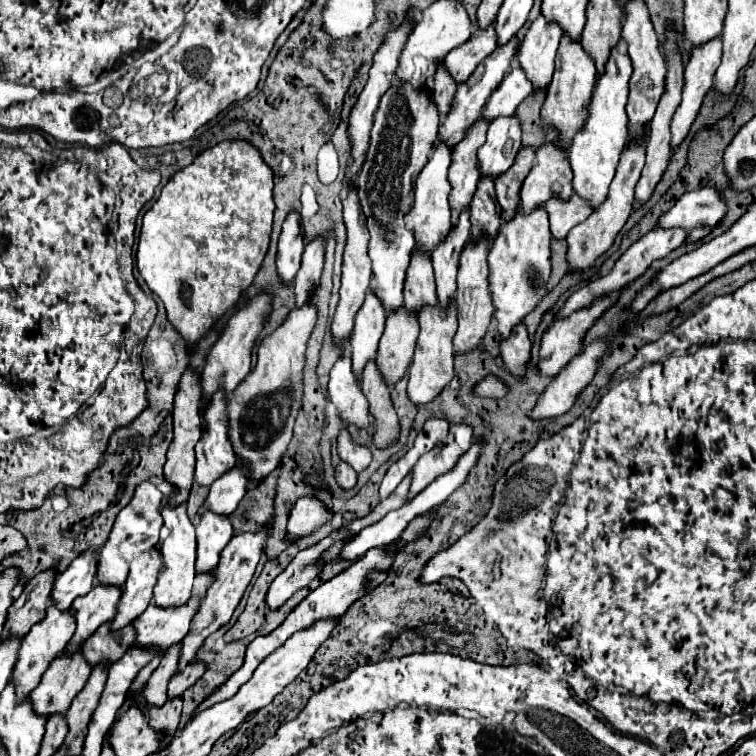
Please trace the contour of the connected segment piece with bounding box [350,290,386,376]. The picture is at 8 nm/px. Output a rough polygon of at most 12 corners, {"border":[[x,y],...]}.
{"border":[[368,290],[356,314],[350,356],[356,376],[376,356],[386,312]]}

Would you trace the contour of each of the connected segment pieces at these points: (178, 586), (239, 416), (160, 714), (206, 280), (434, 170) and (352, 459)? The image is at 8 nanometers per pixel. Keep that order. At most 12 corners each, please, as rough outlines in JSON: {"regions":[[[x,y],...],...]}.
{"regions":[[[188,502],[162,508],[170,536],[154,604],[186,604],[194,580],[196,534]],[[316,306],[290,310],[228,396],[254,480],[282,460],[302,406]],[[168,698],[164,706],[150,706],[150,726],[166,732],[170,742],[182,714],[182,698]],[[248,140],[178,170],[138,272],[196,346],[268,252],[274,172]],[[438,142],[416,178],[406,216],[416,248],[432,252],[452,224],[452,148]],[[342,428],[338,454],[356,472],[372,460],[366,446],[354,444]]]}

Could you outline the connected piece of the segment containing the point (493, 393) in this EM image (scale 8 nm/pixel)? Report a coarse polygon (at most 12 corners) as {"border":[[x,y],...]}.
{"border":[[494,374],[474,384],[472,392],[484,398],[502,398],[510,390]]}

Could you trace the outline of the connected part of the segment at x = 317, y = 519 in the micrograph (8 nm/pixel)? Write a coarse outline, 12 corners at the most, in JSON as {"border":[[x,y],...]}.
{"border":[[314,492],[290,512],[286,540],[310,536],[334,512]]}

